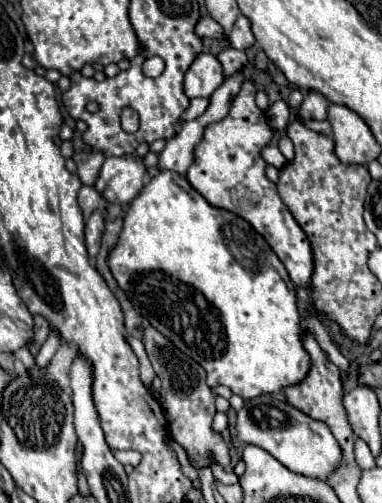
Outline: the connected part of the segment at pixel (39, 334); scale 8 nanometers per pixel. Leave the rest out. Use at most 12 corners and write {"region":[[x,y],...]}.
{"region":[[35,316],[35,344],[29,348],[33,356],[43,346],[49,322],[43,316]]}

